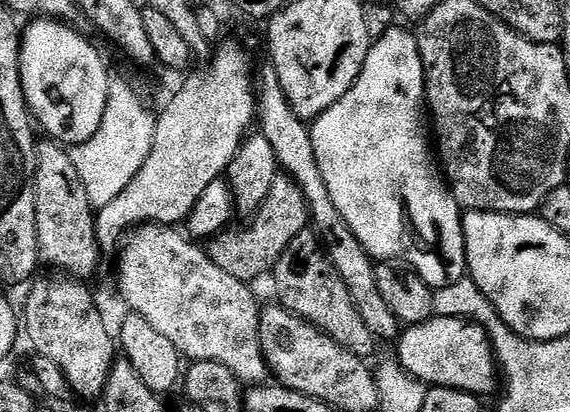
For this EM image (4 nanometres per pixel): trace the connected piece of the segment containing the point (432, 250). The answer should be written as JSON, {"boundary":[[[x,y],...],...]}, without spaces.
{"boundary":[[[391,29],[387,32],[387,36],[376,39],[370,45],[367,60],[363,64],[355,84],[347,92],[347,96],[343,96],[343,100],[339,100],[334,106],[327,108],[327,112],[323,112],[316,118],[312,123],[311,133],[315,144],[315,160],[319,164],[319,172],[323,176],[323,180],[327,184],[327,192],[331,192],[331,200],[335,200],[335,208],[339,208],[343,220],[347,220],[351,232],[355,232],[359,244],[363,244],[363,248],[369,253],[370,258],[407,265],[427,285],[434,288],[450,286],[466,278],[465,233],[461,227],[463,211],[449,188],[448,181],[439,165],[438,159],[435,157],[434,147],[431,145],[431,134],[427,129],[425,69],[423,68],[423,60],[419,56],[417,36],[412,29]]]}

